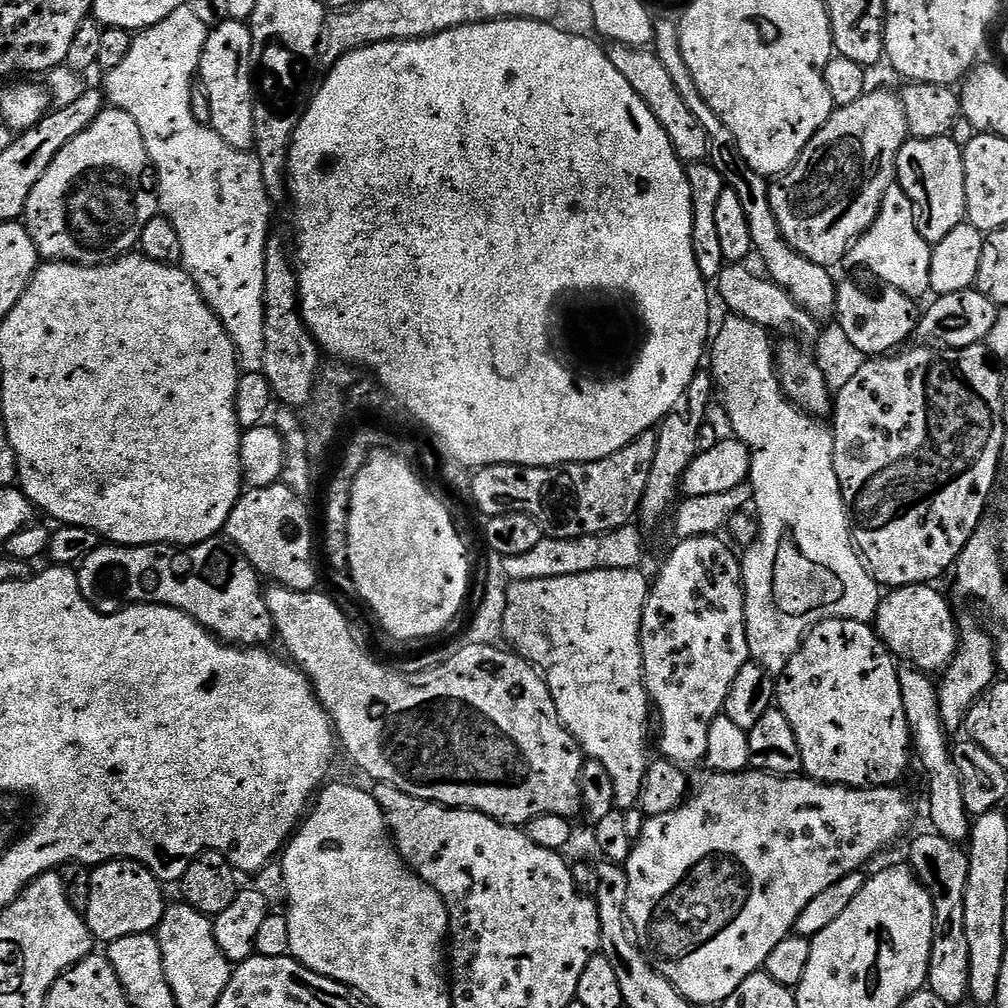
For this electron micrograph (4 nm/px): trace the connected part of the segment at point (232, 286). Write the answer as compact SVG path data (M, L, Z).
M187 6L174 10L174 14L170 14L166 18L162 18L162 22L158 22L154 26L137 31L132 38L130 50L126 53L126 58L118 66L107 69L108 76L102 83L102 91L106 97L107 103L114 108L121 108L126 114L130 114L130 118L134 118L134 122L138 122L138 130L142 130L142 142L146 142L146 150L151 167L156 172L155 183L158 185L158 195L160 198L159 211L174 226L174 230L178 230L178 242L182 242L182 267L188 273L188 277L198 286L198 290L202 294L204 301L210 306L210 310L214 310L214 314L222 322L222 326L226 330L226 334L230 338L230 342L236 348L236 355L240 365L241 373L254 374L262 373L262 354L266 354L266 326L264 325L264 291L266 290L266 246L268 245L268 237L270 229L268 223L272 220L273 201L270 199L266 190L266 182L264 181L264 167L259 156L255 151L249 150L243 152L234 146L230 146L226 142L222 142L220 135L216 133L209 125L198 122L198 118L194 118L194 110L190 106L190 94L194 87L194 81L197 79L200 70L200 59L202 58L202 50L206 46L206 38L208 37L209 25L203 24L194 10L190 10Z

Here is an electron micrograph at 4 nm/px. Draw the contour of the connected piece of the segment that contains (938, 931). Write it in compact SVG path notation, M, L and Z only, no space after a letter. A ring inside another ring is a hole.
M935 834L920 836L912 844L908 856L910 867L928 889L934 906L934 942L930 950L927 991L938 994L942 1002L956 1006L969 999L970 950L966 943L966 925L962 906L966 902L968 853L957 841Z

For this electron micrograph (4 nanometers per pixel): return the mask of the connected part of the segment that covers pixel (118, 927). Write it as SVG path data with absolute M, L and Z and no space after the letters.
M106 860L92 868L90 906L82 913L97 941L111 942L134 934L155 933L164 916L162 882L137 860Z

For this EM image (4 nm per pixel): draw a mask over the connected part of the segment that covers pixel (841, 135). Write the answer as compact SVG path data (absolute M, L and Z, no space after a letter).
M869 90L858 102L833 111L831 118L810 138L794 166L770 184L770 206L778 218L780 233L798 254L810 258L818 266L829 270L845 259L849 248L876 221L888 189L896 180L896 159L905 140L909 139L908 119L899 95Z

